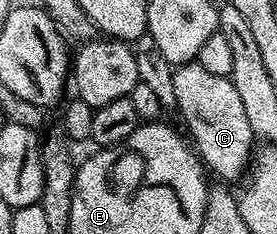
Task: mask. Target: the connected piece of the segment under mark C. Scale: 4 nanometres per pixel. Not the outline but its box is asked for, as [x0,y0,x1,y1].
[172,63,256,182]

